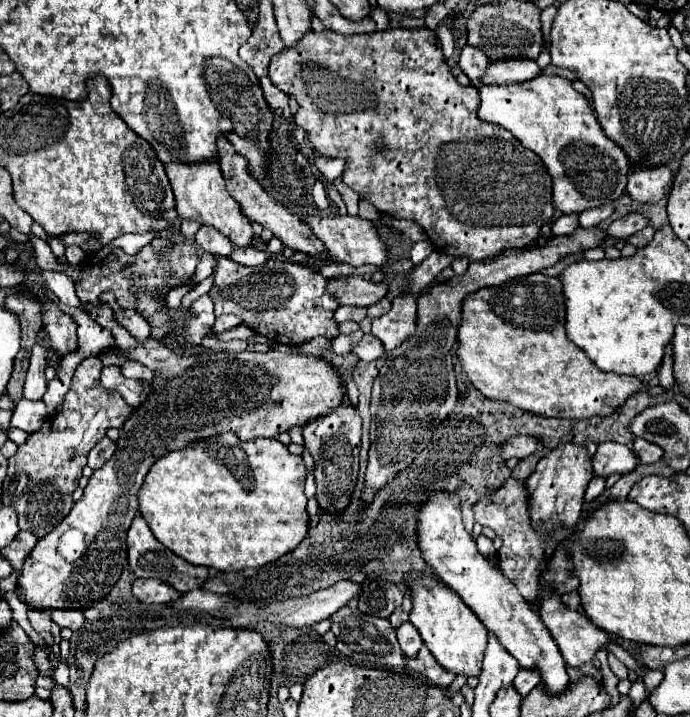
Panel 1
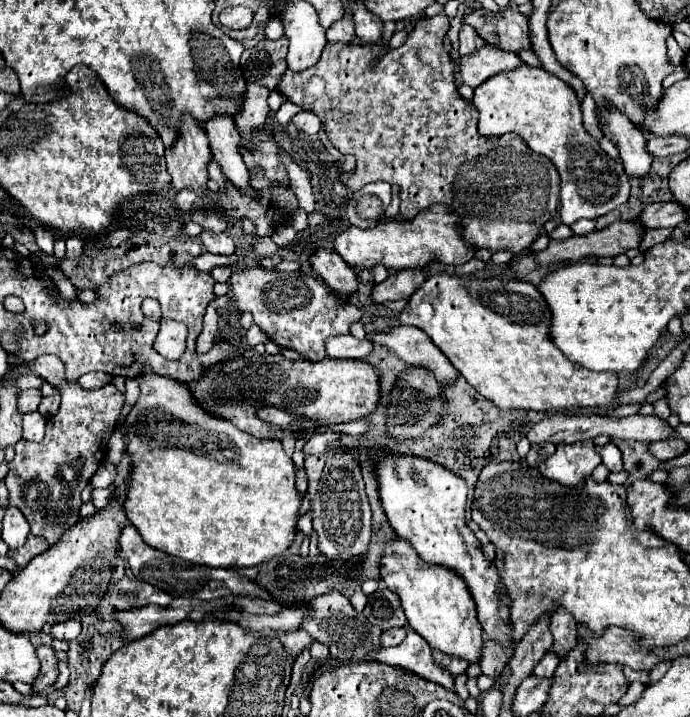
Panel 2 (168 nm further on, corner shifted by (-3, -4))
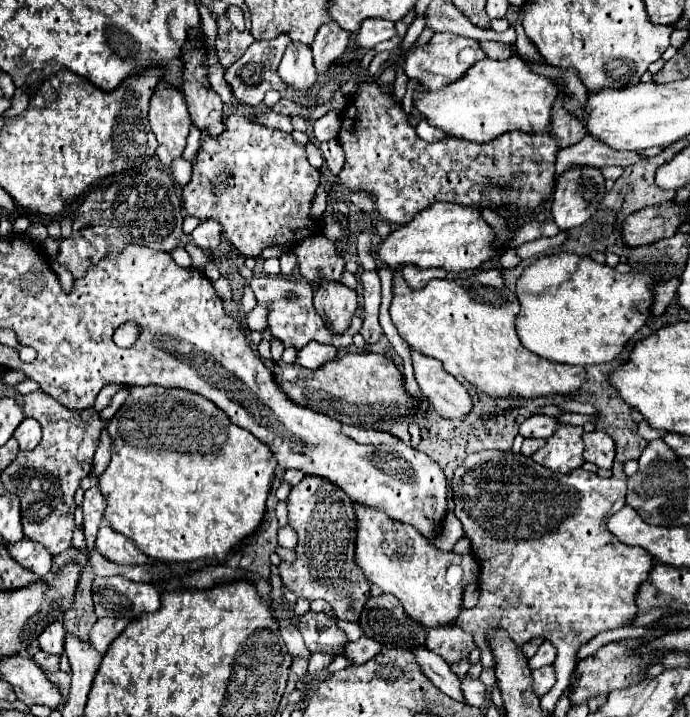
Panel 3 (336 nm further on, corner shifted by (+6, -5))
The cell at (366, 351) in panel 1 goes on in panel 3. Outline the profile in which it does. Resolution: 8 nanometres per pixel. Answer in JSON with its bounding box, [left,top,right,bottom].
[296,343,338,369]

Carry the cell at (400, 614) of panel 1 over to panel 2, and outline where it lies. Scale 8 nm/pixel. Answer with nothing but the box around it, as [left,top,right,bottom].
[381,628,407,648]

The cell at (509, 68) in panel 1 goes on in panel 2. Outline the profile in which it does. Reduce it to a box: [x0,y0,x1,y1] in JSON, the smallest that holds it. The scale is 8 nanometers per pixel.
[459,44,523,88]

